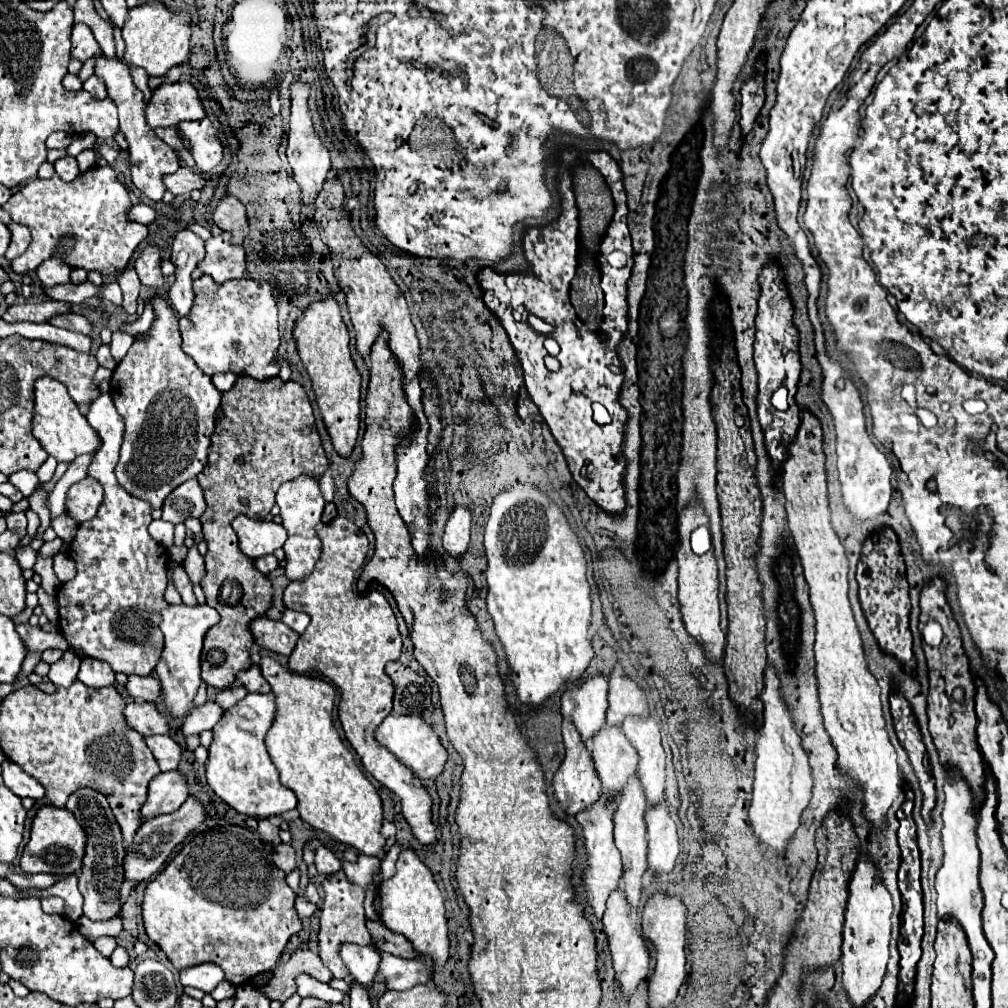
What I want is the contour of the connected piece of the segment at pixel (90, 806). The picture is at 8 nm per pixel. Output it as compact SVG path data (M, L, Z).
M92 788L76 790L66 802L66 810L74 814L74 818L84 826L86 832L86 852L78 874L78 888L84 896L84 916L90 920L112 918L120 912L118 892L124 882L124 840L120 826L114 820L112 808L108 806L108 798Z

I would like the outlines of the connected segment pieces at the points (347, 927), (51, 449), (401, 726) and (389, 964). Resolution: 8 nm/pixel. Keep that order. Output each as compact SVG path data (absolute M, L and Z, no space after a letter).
M340 870L336 874L330 874L324 878L322 888L326 892L324 896L324 906L322 906L322 916L320 916L320 932L318 932L318 948L320 948L320 958L324 966L334 974L334 978L346 978L348 970L338 956L340 944L344 942L356 942L356 944L372 944L372 938L364 926L364 890L360 886L354 886L348 882L346 874Z
M44 376L36 382L34 392L34 418L32 418L32 432L36 440L44 446L44 450L54 456L58 462L72 462L76 456L94 454L100 448L100 436L92 430L86 418L80 414L78 406L66 392L66 386L50 376Z
M386 716L384 722L374 730L374 738L380 746L390 750L392 756L396 756L404 766L408 766L416 778L436 778L442 774L444 764L448 760L448 752L442 748L436 732L420 718L420 716Z
M382 954L382 964L376 978L384 978L388 990L408 990L416 984L426 984L430 980L430 970L424 970L424 962L420 958L406 960L392 954Z

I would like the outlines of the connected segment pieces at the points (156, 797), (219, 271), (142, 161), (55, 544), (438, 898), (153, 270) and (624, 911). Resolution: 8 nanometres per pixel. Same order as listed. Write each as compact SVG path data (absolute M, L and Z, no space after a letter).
M178 770L172 772L160 772L158 776L152 778L148 786L148 796L142 806L142 822L176 812L188 798L188 786L186 780Z
M222 232L206 240L206 256L197 268L212 276L218 284L234 278L244 278L244 248L230 244L230 234Z
M100 52L98 56L94 56L96 66L94 66L94 74L104 82L106 90L108 90L108 98L112 98L112 102L116 102L118 108L118 116L120 116L120 130L126 136L128 142L128 152L130 152L130 170L132 170L132 182L136 188L140 188L148 198L152 198L154 202L160 202L166 188L162 184L162 176L176 172L180 168L180 160L174 154L174 150L156 136L156 132L146 124L144 118L144 94L134 86L132 76L128 66L118 58L108 58L104 52Z
M56 538L52 542L44 542L42 548L38 550L38 554L44 556L44 558L52 558L52 556L56 556L60 552L60 546L62 546L62 540L60 538Z
M402 850L396 862L396 874L380 884L382 922L388 930L406 936L418 956L434 962L434 968L442 968L448 960L448 928L444 916L444 898L432 878L432 872L418 860L412 850Z
M146 248L134 262L134 270L140 276L140 282L146 286L162 286L164 276L160 272L160 250L158 248Z
M618 888L610 898L608 898L608 908L604 912L602 918L604 924L604 932L608 938L608 950L612 956L612 964L614 964L614 972L616 972L616 982L618 982L618 992L624 996L630 996L636 986L648 976L648 966L650 966L650 956L648 956L648 948L644 938L638 934L638 928L632 920L632 910L626 902L626 894L622 892L622 888Z

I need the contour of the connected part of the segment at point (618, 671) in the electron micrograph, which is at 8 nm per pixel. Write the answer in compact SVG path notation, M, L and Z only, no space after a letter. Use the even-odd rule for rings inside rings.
M616 664L610 674L610 690L608 690L608 726L622 726L628 714L650 714L644 692L624 674L622 666Z

